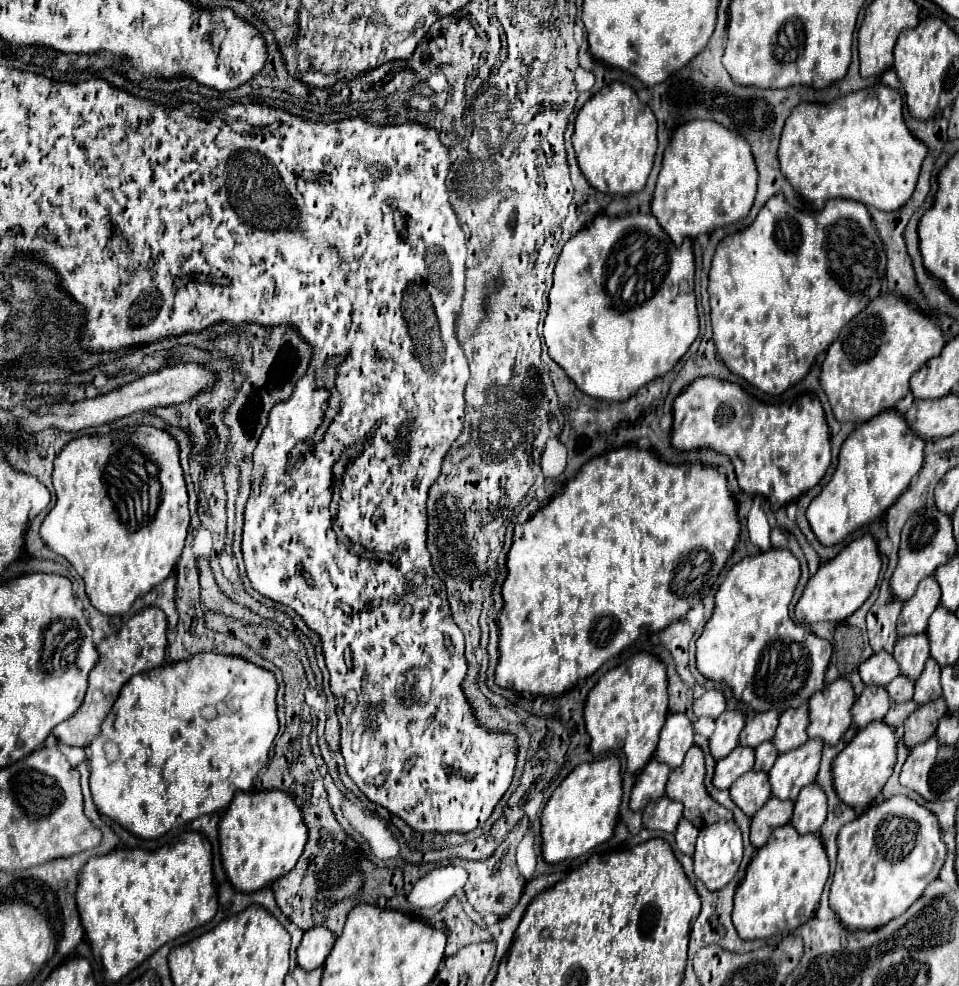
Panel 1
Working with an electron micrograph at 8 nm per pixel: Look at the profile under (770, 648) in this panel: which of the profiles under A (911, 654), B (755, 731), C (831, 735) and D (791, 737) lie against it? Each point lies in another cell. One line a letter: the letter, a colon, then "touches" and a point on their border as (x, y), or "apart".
A: apart
B: touches (767, 710)
C: touches (814, 692)
D: touches (793, 707)

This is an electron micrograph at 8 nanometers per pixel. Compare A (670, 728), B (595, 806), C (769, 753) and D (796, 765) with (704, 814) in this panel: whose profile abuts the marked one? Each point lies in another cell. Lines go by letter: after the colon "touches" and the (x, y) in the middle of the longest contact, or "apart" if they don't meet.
A: touches (683, 757)
B: apart
C: apart
D: apart

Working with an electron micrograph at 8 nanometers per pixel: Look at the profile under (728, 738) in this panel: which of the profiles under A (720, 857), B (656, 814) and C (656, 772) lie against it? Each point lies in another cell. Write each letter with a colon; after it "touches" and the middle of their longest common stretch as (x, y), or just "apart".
A: apart
B: apart
C: apart

